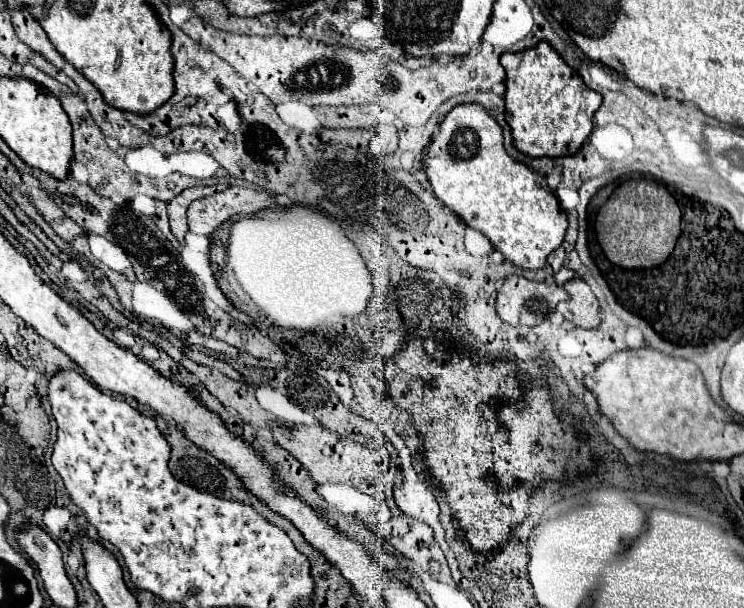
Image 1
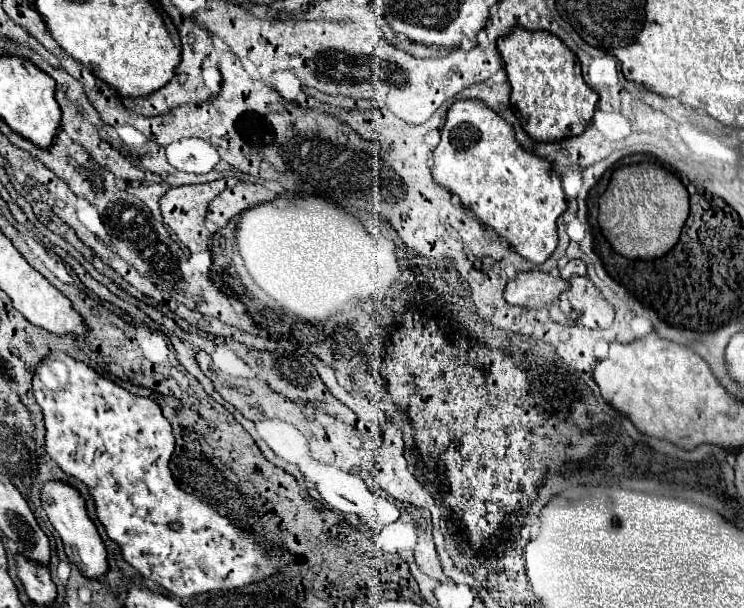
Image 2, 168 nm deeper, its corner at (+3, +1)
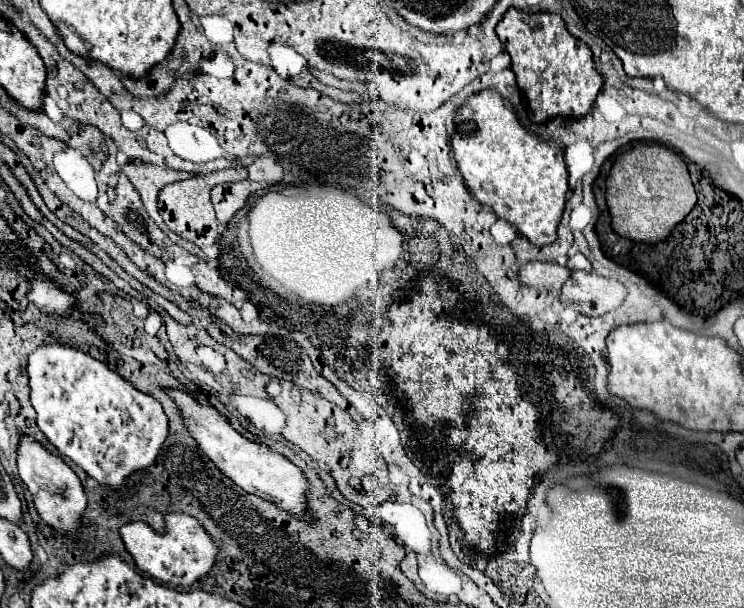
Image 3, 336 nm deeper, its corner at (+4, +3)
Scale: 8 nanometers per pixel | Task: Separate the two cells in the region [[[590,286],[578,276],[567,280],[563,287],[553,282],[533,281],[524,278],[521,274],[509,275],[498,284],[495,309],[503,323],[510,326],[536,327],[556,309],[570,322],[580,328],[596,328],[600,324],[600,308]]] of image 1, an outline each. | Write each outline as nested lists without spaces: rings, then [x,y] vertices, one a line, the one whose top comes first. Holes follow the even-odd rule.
[[[521,274],[509,275],[498,284],[495,309],[503,323],[510,326],[536,327],[554,312],[559,302],[567,301],[569,294],[553,282],[533,281]]]
[[[574,276],[563,284],[563,290],[569,294],[569,299],[559,302],[556,312],[580,328],[596,328],[600,324],[600,308],[590,286]]]

